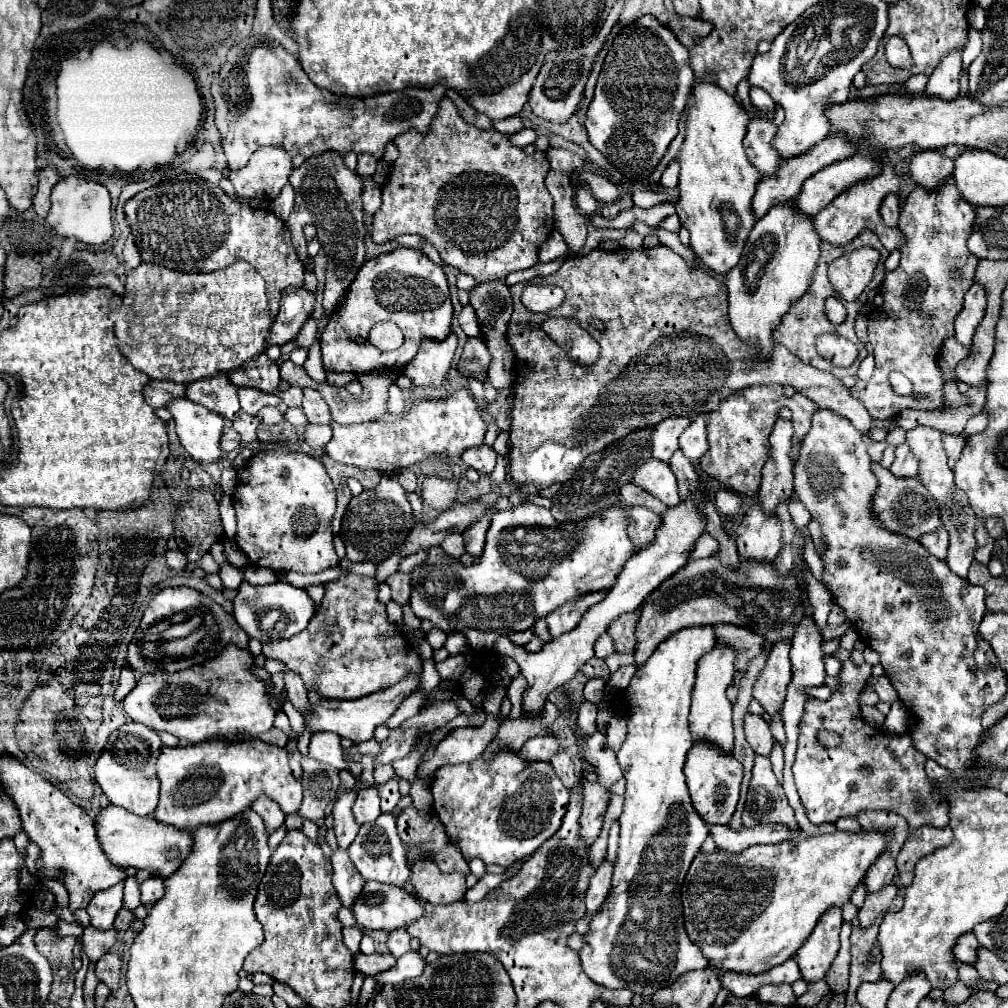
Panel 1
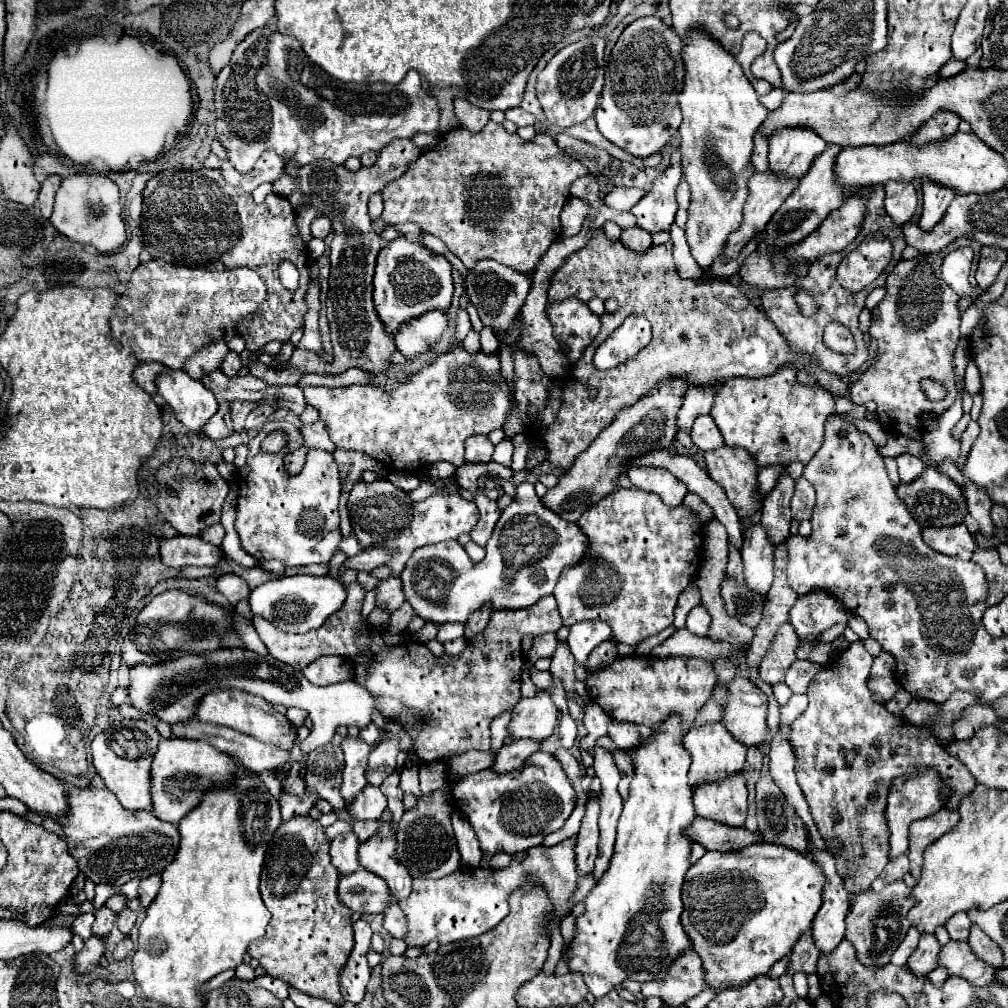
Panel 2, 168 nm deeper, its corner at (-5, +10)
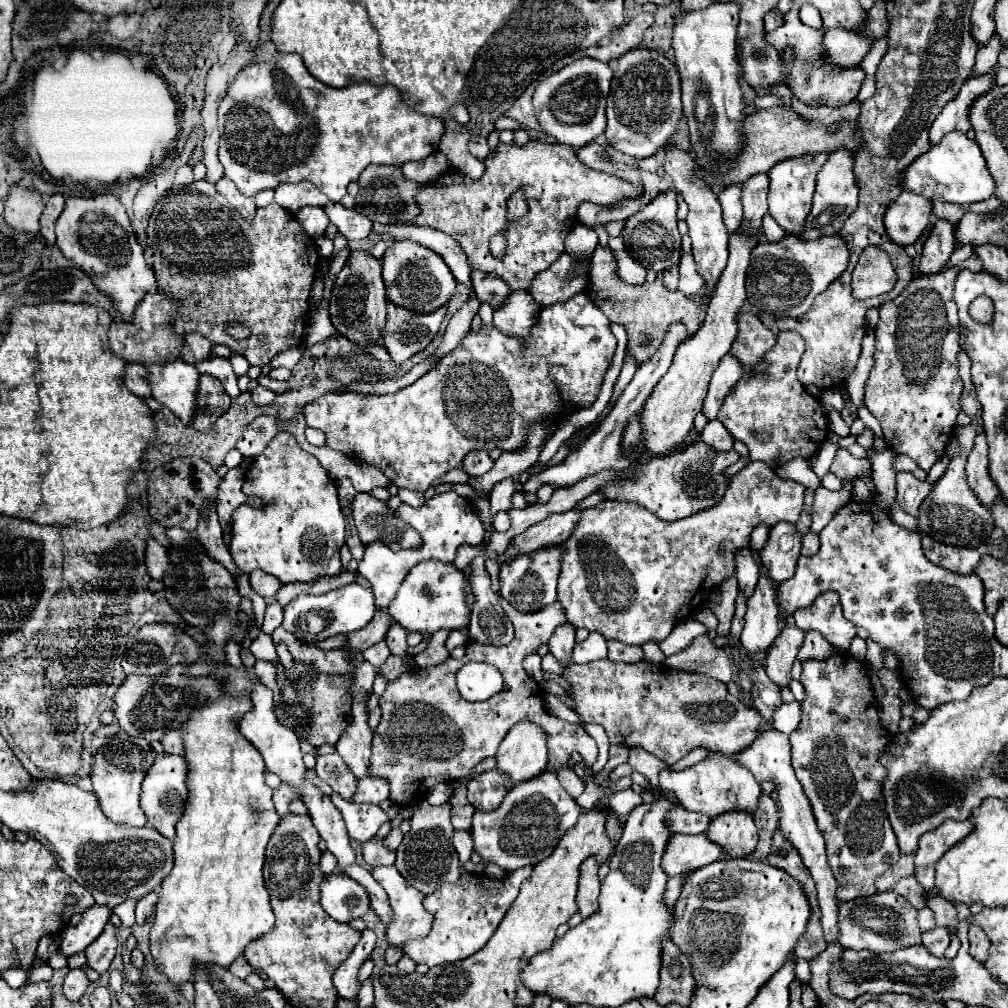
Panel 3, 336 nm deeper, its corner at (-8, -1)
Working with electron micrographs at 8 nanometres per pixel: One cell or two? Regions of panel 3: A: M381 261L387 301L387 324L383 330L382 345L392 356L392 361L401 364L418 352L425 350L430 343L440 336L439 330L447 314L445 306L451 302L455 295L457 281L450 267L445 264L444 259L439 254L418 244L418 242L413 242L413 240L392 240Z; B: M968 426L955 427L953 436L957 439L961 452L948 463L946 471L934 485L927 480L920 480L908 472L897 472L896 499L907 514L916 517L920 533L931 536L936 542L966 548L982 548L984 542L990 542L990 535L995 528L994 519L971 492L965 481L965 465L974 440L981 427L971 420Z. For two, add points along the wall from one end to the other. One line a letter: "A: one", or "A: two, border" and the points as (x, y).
A: two, border (387, 303), (390, 302), (396, 306), (420, 313), (429, 313), (441, 306), (444, 307)
B: two, border (933, 485), (919, 504), (916, 517)

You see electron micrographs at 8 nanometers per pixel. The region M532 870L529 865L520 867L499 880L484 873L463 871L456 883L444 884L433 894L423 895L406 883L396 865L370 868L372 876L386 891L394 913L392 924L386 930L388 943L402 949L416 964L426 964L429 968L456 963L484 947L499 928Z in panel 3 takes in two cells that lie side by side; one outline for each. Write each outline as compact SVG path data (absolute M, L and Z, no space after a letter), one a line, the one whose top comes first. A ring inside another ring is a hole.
M383 865L370 868L372 876L377 880L378 884L384 888L386 895L389 898L389 904L394 913L392 924L387 926L386 936L390 945L395 945L403 949L405 940L410 940L419 936L424 936L428 933L433 922L433 916L429 915L428 911L423 908L422 901L424 895L416 888L411 887L400 872L396 865Z
M532 866L520 867L497 880L482 874L469 874L466 871L456 883L442 885L433 894L424 895L422 901L433 922L428 933L405 940L403 953L416 964L426 964L429 968L440 967L446 963L456 963L478 952L491 939L499 928L506 911L510 909L521 888L521 884L530 878Z

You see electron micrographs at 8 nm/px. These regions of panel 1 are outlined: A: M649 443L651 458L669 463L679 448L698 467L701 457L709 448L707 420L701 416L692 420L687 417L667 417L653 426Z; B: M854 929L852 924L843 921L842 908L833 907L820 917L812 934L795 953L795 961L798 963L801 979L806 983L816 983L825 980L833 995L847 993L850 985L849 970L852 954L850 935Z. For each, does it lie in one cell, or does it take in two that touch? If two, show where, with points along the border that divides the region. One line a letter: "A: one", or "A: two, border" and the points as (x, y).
A: two, border (691, 420), (679, 435), (679, 447)
B: two, border (843, 921), (839, 927), (840, 931), (837, 937), (839, 948), (824, 979)

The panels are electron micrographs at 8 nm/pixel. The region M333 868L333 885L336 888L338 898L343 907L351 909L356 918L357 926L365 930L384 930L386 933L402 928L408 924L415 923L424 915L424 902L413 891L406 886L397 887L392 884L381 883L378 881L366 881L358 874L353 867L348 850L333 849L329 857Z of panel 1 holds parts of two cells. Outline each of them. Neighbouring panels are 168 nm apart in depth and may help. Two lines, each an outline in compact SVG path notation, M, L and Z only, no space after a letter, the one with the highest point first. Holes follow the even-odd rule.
M333 849L329 859L333 868L333 885L338 898L343 907L352 909L353 903L356 902L357 896L360 896L367 881L353 867L348 850Z
M373 880L364 884L364 888L360 892L360 896L357 896L356 902L353 903L351 911L356 918L357 926L364 931L382 929L388 934L415 923L425 913L423 900L418 898L408 887L397 887Z

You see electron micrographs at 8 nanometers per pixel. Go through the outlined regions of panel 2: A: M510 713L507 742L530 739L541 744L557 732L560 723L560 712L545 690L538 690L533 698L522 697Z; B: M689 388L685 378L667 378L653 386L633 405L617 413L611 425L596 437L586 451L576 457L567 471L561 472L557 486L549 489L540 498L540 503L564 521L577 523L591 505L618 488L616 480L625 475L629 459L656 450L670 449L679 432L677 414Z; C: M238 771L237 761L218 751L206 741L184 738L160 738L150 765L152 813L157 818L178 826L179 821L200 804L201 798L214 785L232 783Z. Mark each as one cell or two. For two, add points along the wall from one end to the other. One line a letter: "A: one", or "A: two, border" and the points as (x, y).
A: one
B: one
C: one

